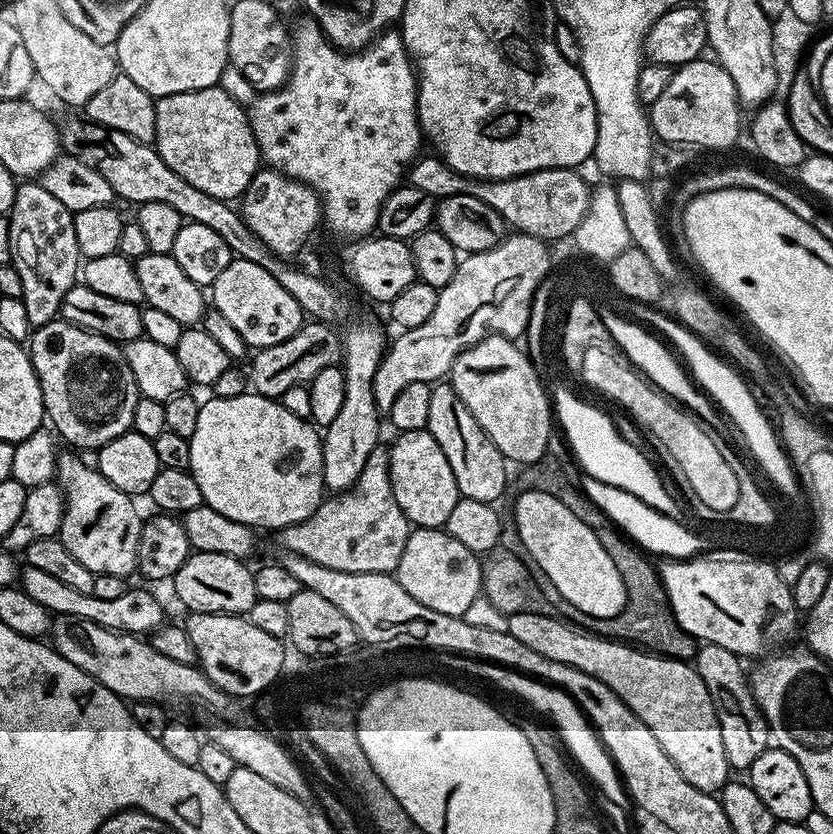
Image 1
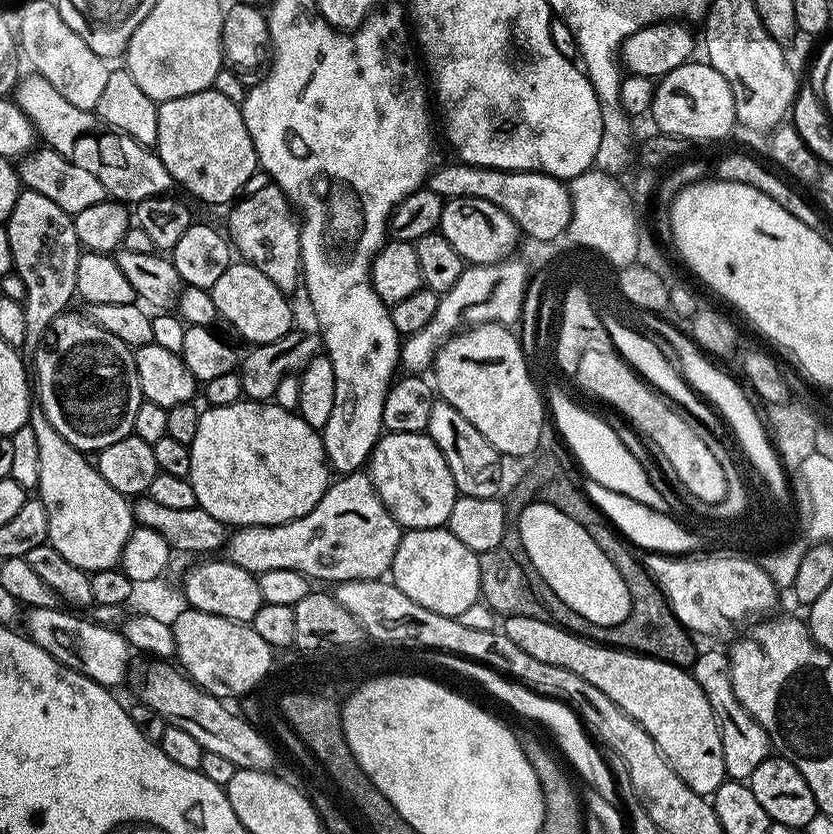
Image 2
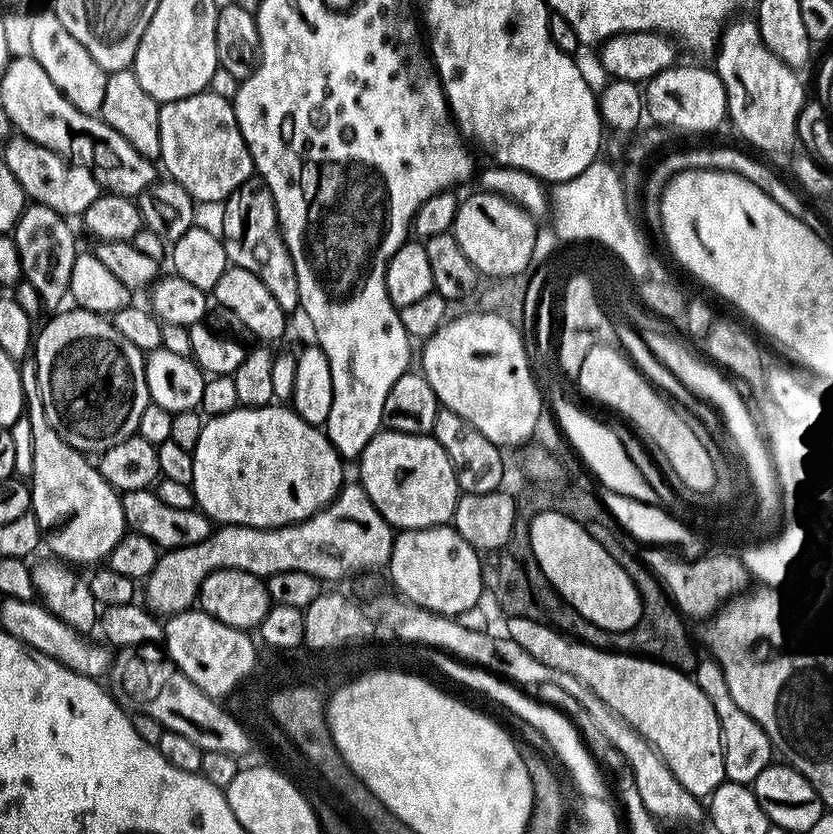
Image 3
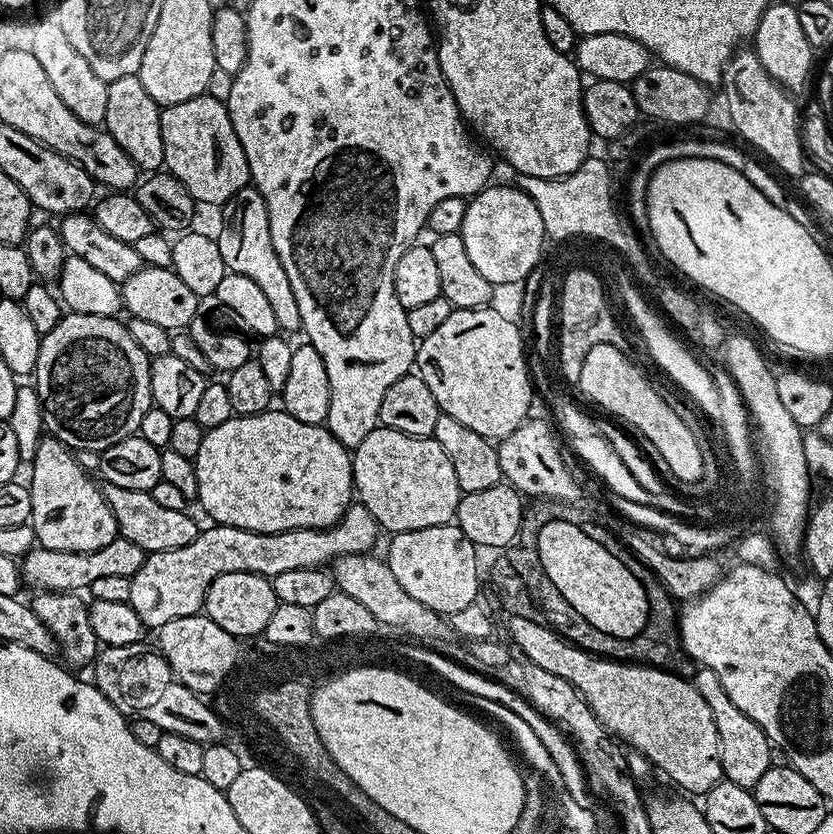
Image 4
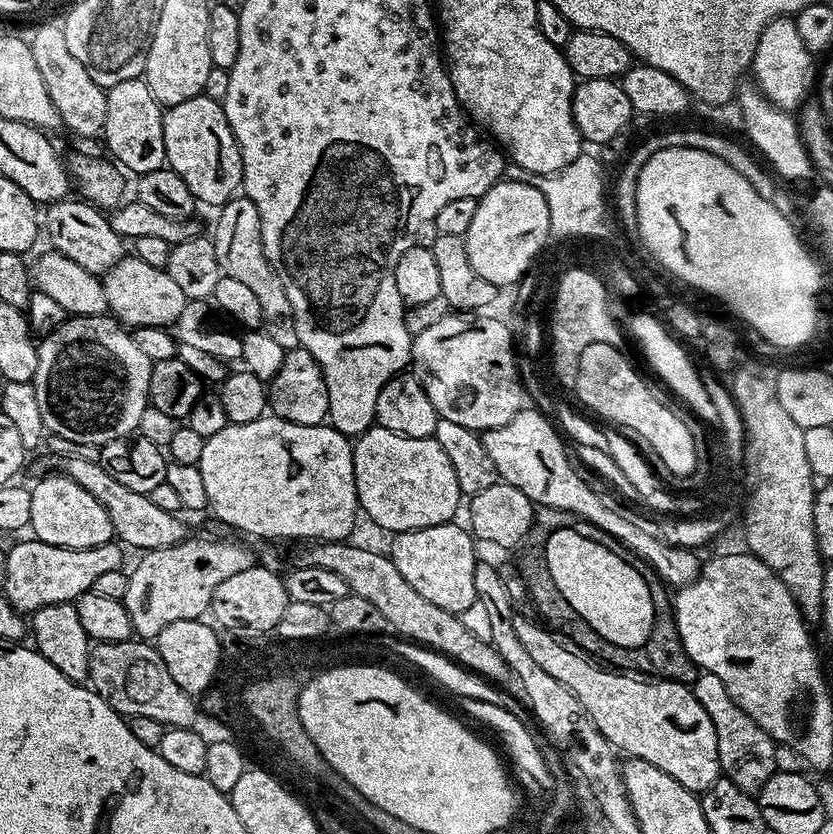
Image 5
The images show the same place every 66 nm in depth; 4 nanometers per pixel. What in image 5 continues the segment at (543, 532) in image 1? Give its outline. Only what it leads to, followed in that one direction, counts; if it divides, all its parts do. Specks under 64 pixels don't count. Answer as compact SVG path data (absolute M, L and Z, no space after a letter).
M574 528L550 534L544 552L554 586L563 590L565 598L572 600L581 614L588 616L590 626L594 626L606 642L619 648L637 648L650 638L654 626L654 604L650 598L650 586L635 569L633 561L624 561L606 546L582 538Z

